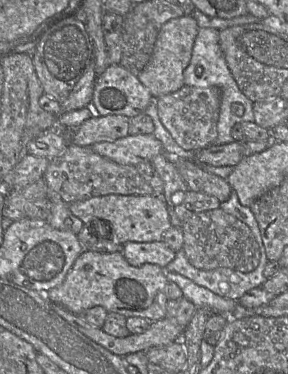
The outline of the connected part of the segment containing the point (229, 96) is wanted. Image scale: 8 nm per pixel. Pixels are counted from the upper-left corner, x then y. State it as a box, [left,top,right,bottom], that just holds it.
[183,28,254,145]

